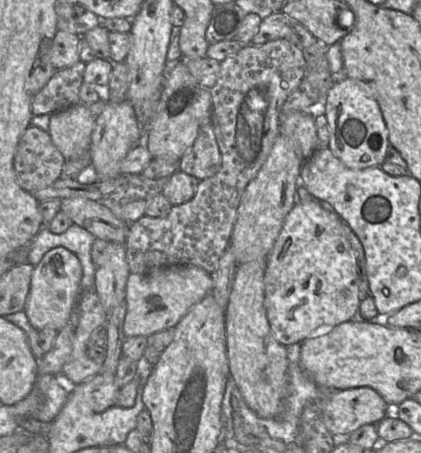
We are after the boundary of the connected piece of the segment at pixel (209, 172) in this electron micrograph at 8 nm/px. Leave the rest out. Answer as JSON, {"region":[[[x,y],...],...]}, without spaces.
{"region":[[[211,124],[200,126],[192,147],[179,161],[179,170],[198,180],[214,176],[221,167],[221,153]]]}

